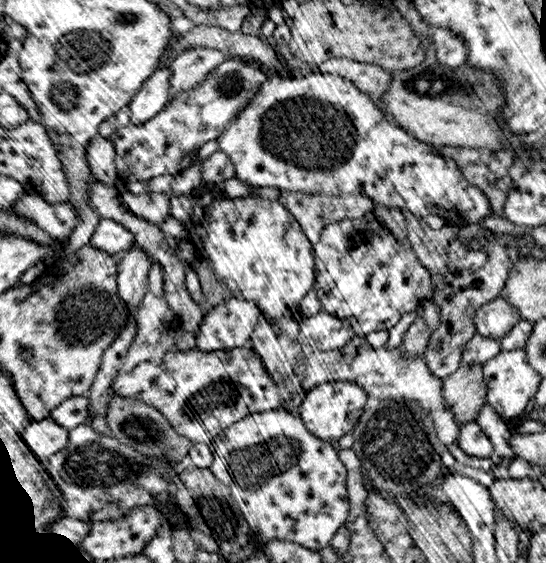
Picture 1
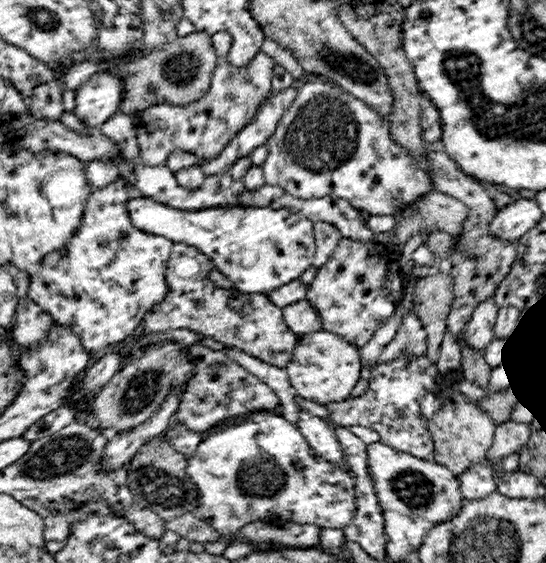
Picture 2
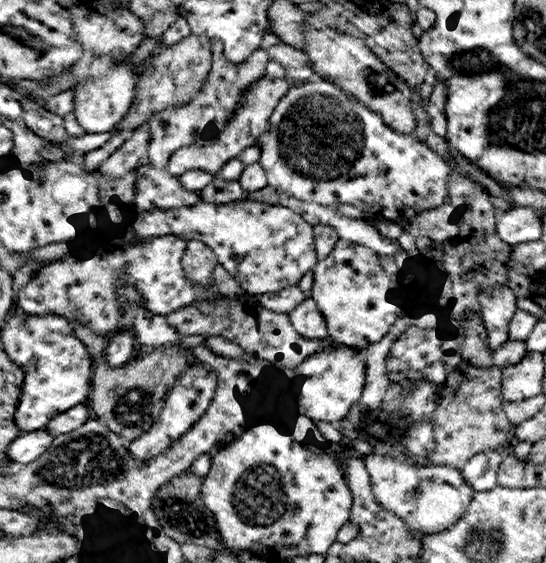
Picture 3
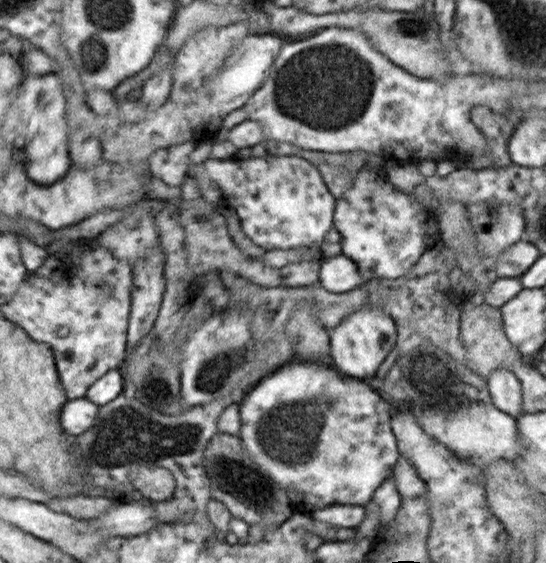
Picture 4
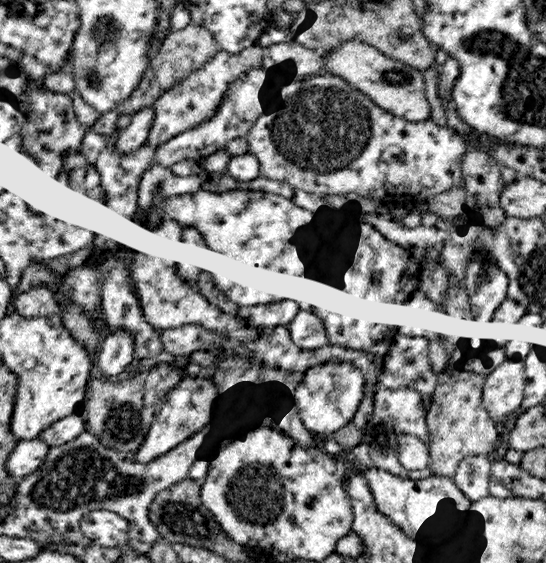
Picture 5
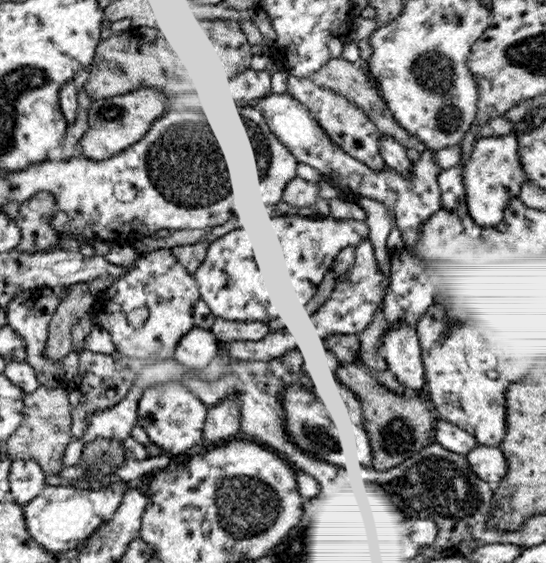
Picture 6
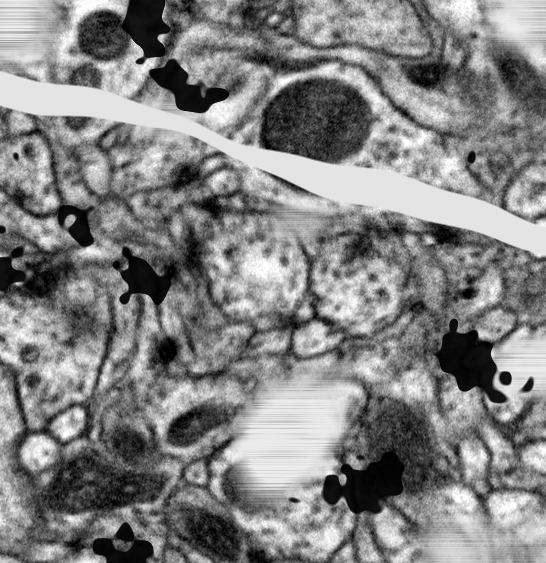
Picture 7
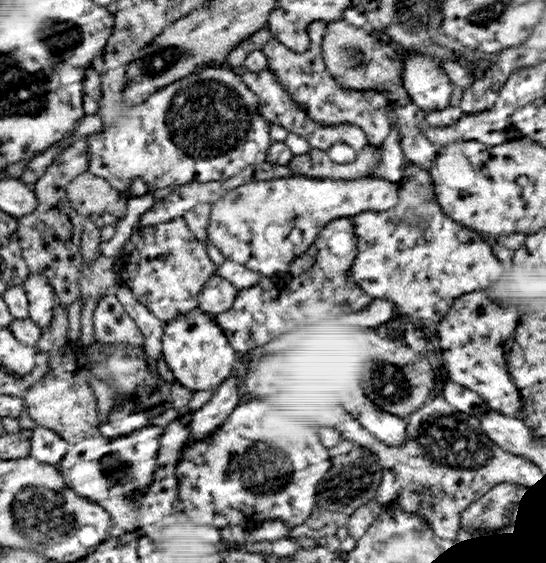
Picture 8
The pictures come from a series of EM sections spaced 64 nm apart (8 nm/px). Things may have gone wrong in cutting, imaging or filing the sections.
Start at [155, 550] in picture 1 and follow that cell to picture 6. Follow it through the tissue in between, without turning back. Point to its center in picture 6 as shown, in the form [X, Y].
[433, 484]

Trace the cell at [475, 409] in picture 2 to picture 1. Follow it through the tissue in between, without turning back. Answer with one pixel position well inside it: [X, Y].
[465, 390]

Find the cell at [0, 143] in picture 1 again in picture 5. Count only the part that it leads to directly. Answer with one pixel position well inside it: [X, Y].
[51, 129]

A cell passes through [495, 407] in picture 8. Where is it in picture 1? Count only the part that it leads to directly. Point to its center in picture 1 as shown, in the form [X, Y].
[51, 333]

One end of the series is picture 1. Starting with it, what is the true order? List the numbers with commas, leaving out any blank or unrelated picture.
1, 7, 4, 6, 5, 3, 8, 2

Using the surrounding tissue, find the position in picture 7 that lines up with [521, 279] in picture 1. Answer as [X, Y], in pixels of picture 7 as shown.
[517, 288]

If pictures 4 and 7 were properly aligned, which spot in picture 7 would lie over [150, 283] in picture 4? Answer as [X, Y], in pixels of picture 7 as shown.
[126, 329]

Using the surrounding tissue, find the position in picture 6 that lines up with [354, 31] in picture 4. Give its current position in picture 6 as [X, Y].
[160, 114]

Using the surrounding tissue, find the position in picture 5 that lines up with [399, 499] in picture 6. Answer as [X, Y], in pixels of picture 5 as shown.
[118, 489]

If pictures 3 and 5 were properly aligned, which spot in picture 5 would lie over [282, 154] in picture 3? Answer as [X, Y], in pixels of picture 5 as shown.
[281, 147]

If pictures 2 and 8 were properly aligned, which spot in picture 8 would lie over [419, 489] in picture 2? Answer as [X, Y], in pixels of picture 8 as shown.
[110, 468]

